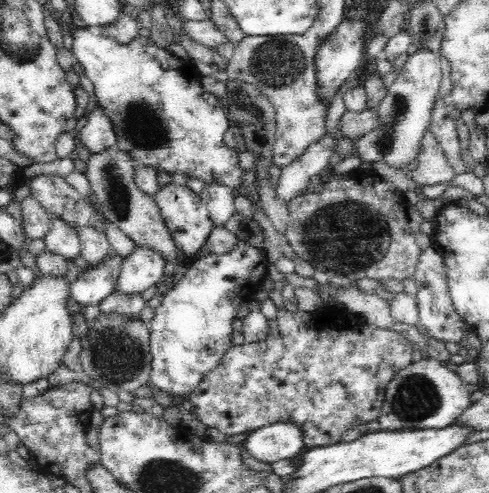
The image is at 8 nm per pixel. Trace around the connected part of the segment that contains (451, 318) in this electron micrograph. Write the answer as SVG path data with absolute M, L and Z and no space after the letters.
M432 245L426 248L416 262L415 279L417 284L417 307L422 326L438 340L444 342L458 343L465 339L467 331L470 330L458 312L455 311L448 289L448 266L445 264L442 254Z

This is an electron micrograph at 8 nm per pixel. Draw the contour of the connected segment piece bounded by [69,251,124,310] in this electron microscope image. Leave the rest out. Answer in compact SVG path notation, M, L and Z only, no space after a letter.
M113 251L102 267L86 268L69 288L71 300L74 300L82 310L100 306L108 296L115 292L114 285L121 272L122 260L124 258Z

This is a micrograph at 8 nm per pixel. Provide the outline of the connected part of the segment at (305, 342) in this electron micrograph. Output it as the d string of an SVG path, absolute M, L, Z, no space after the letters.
M277 308L276 316L268 319L268 332L258 341L232 345L220 360L204 373L200 382L189 392L192 412L205 428L214 428L224 436L250 434L272 424L293 424L301 430L303 447L298 456L324 445L341 441L346 430L358 424L378 420L385 392L392 377L412 364L413 344L390 328L366 325L366 334L340 334L340 328L322 324L312 311L290 312Z

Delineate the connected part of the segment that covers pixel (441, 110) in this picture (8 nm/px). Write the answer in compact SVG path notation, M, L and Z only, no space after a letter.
M441 97L436 100L436 106L432 110L432 122L430 132L436 137L443 153L446 155L447 165L455 176L466 172L466 162L462 160L462 146L460 136L452 119L445 114L445 106Z

